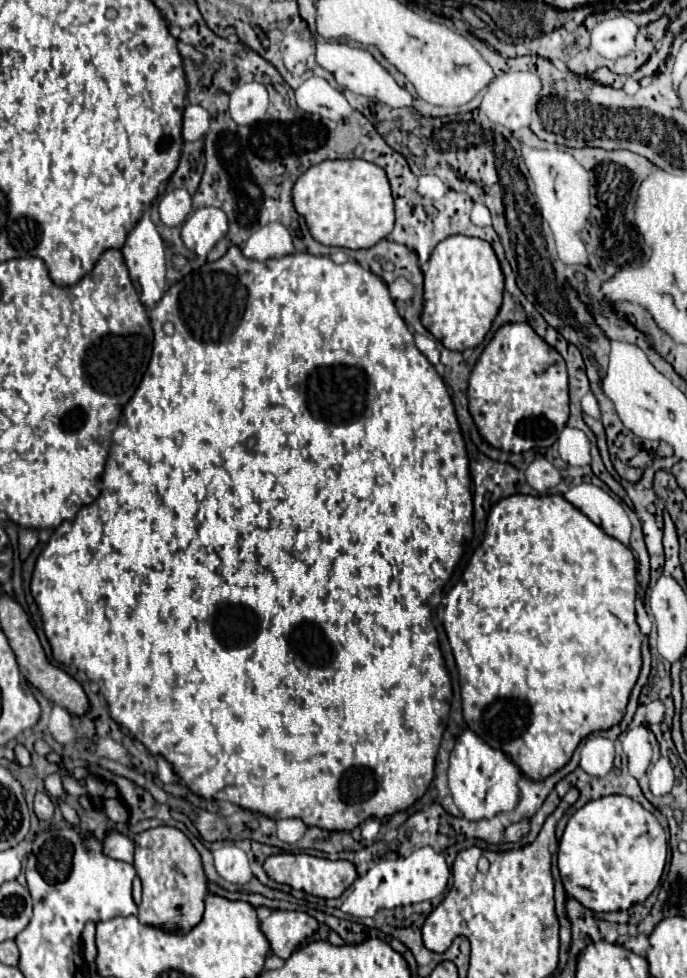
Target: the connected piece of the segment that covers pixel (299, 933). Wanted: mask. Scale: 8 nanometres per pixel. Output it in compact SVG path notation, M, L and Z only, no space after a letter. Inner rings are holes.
M272 912L260 922L260 930L270 942L270 950L278 958L290 958L290 954L302 944L304 938L312 936L318 922L306 912Z

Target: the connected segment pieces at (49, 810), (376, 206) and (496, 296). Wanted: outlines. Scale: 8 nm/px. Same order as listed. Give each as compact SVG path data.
M38 792L34 798L34 812L38 820L50 820L54 816L54 804L46 792Z
M324 160L310 166L294 184L292 200L296 212L306 220L312 238L324 246L362 250L384 240L394 228L394 202L386 172L366 160Z
M450 236L438 244L424 272L422 324L448 350L462 352L478 346L502 304L504 276L492 246L470 236Z

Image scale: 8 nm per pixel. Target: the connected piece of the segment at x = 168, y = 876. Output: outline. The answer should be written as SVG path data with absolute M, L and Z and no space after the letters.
M170 826L150 828L134 836L134 842L134 868L142 880L142 904L138 908L138 920L166 932L188 934L202 920L204 900L208 894L208 880L204 876L198 850L178 828Z

